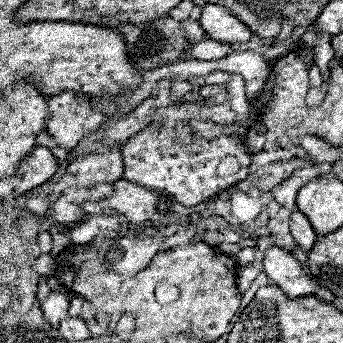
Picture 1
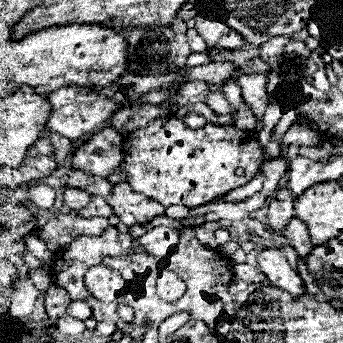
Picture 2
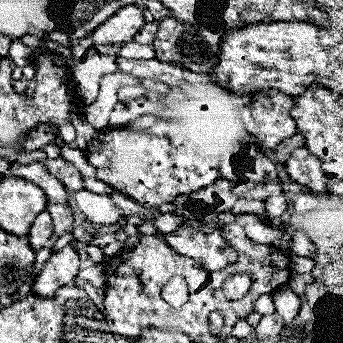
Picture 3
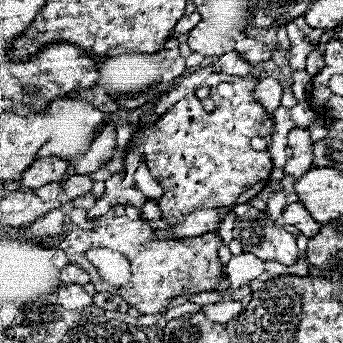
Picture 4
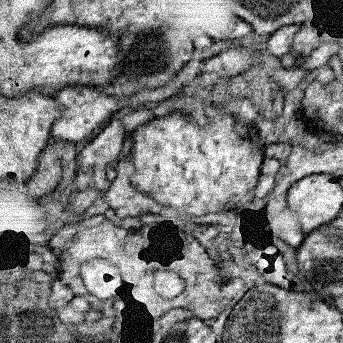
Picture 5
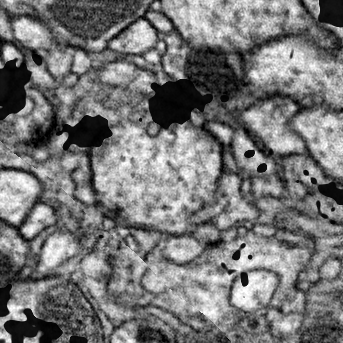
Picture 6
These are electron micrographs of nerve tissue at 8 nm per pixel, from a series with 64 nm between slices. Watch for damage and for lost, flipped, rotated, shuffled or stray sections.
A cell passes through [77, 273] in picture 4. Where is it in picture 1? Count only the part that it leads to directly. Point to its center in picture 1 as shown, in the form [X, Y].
[54, 311]

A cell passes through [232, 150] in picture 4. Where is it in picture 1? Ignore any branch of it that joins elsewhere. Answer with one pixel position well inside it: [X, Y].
[154, 159]

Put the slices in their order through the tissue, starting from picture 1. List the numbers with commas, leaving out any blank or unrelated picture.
1, 3, 2, 5, 6, 4

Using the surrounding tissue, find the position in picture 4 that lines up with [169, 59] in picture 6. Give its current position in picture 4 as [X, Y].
[176, 61]

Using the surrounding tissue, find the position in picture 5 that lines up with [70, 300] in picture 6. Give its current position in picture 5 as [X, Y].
[255, 304]

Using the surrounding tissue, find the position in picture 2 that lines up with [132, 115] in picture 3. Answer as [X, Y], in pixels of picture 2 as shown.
[210, 121]

